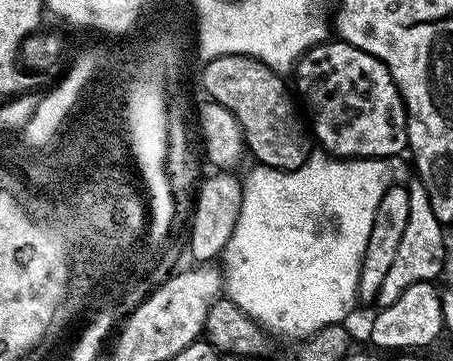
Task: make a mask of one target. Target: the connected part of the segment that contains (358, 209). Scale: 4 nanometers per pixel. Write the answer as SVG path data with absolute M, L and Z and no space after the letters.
M323 150L311 153L307 162L296 170L283 172L282 169L268 168L257 163L243 177L244 193L242 194L242 210L238 214L238 222L234 226L234 234L222 253L223 291L227 299L233 300L241 310L255 320L265 332L277 337L285 336L291 342L307 340L316 332L320 332L331 324L344 324L351 314L352 307L357 307L358 274L362 266L362 258L366 254L366 242L370 238L370 226L374 226L374 214L378 210L378 202L382 202L382 194L390 190L395 184L404 184L410 176L410 164L400 156L383 156L380 160L342 160L329 156Z

